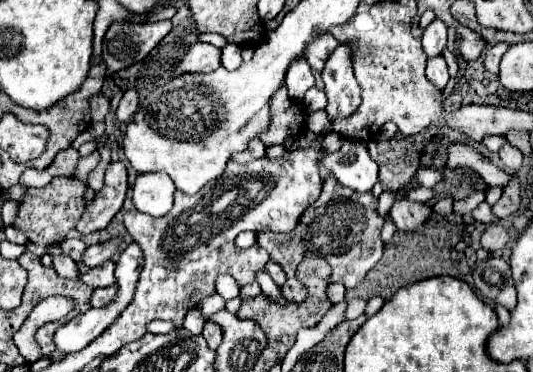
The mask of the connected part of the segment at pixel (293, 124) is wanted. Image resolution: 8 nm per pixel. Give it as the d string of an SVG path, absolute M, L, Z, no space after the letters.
M277 90L275 98L271 98L271 126L267 134L261 134L265 146L283 144L287 138L297 136L305 126L305 110L299 102L293 102L287 96L287 90Z

